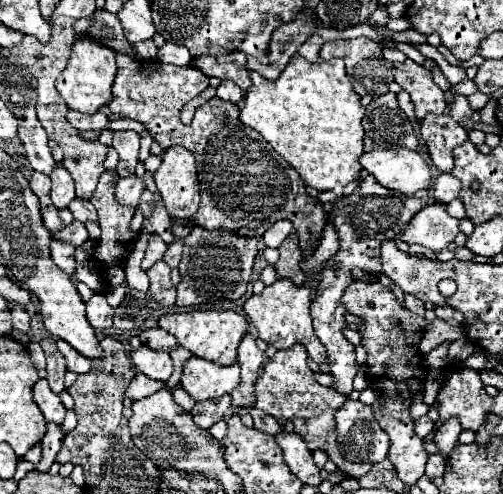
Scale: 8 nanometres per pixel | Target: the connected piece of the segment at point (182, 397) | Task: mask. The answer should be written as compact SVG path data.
M176 388L172 394L174 394L174 400L176 400L176 402L186 410L186 412L190 412L190 410L192 410L192 406L196 404L196 400L194 400L194 398L190 398L186 392L182 392L180 388Z

